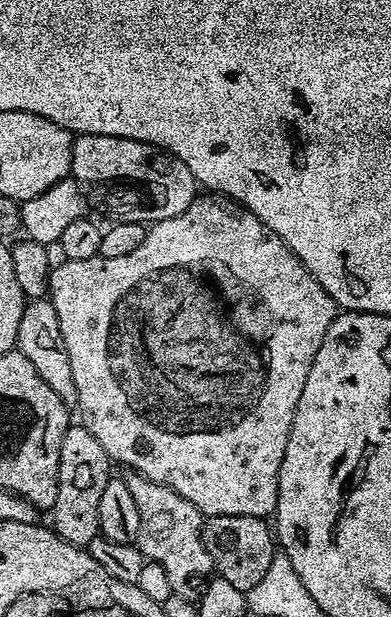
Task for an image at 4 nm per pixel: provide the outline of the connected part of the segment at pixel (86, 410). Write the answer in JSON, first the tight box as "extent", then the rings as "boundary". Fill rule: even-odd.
{"extent":[47,195,339,519],"boundary":[[[198,195],[187,211],[171,219],[152,222],[146,228],[143,243],[139,243],[131,255],[98,255],[91,259],[65,261],[63,267],[51,269],[47,299],[55,307],[55,315],[59,315],[59,331],[63,331],[63,343],[67,343],[67,355],[71,358],[77,392],[75,409],[81,412],[80,424],[99,439],[99,447],[103,447],[110,462],[117,464],[118,461],[126,465],[126,470],[171,487],[171,491],[183,495],[183,499],[206,518],[251,515],[269,519],[276,514],[279,471],[283,467],[295,407],[299,395],[303,395],[307,371],[311,371],[311,363],[315,363],[315,355],[319,355],[323,335],[327,335],[327,327],[336,319],[339,306],[275,231],[266,227],[251,210],[228,197]]]}

